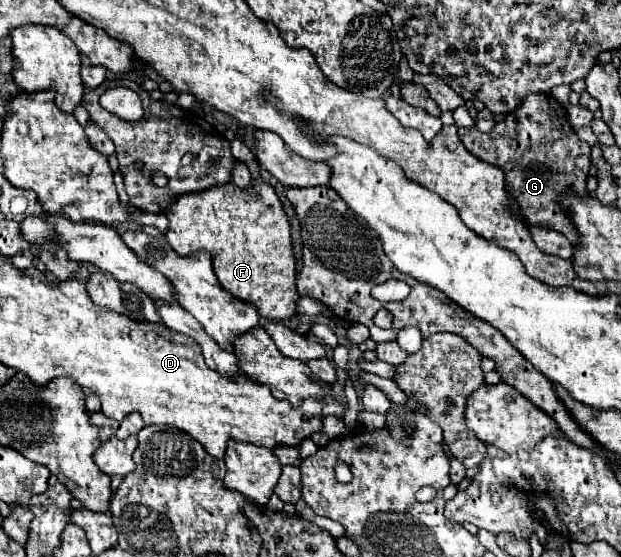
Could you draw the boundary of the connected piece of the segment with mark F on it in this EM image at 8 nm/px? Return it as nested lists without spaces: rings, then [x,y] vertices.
[[[252,179],[250,189],[240,189],[232,181],[226,185],[216,185],[212,189],[204,189],[200,193],[188,193],[176,197],[166,211],[168,217],[168,231],[166,239],[172,249],[180,255],[192,255],[200,249],[206,249],[212,255],[214,273],[220,285],[230,291],[234,297],[252,303],[258,307],[260,317],[270,321],[284,321],[294,317],[296,311],[296,257],[292,251],[292,237],[290,237],[290,221],[286,217],[284,205],[276,191],[272,189],[266,179]]]

